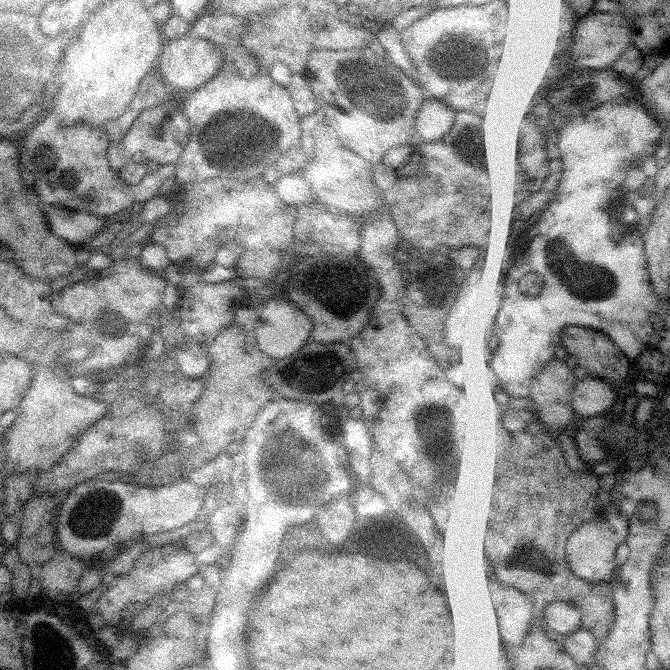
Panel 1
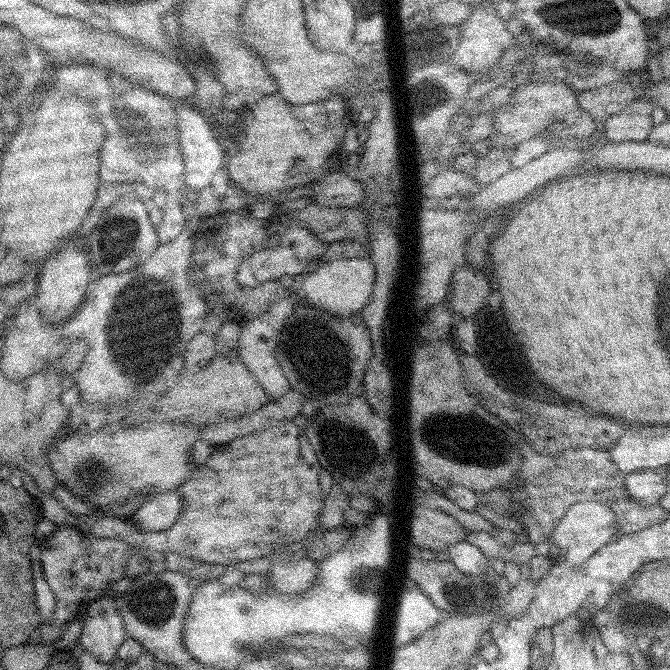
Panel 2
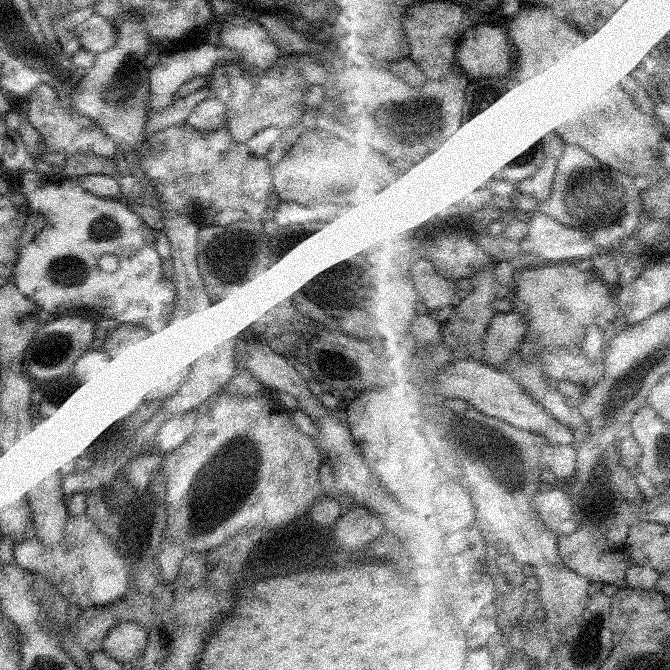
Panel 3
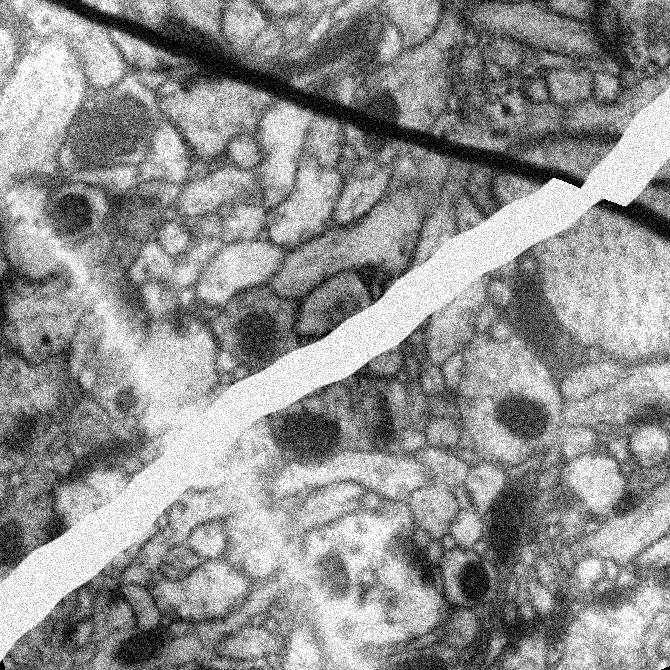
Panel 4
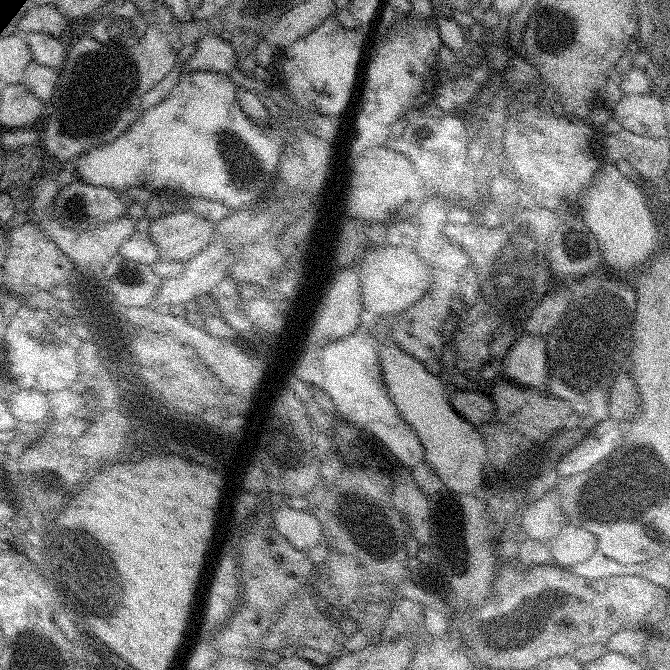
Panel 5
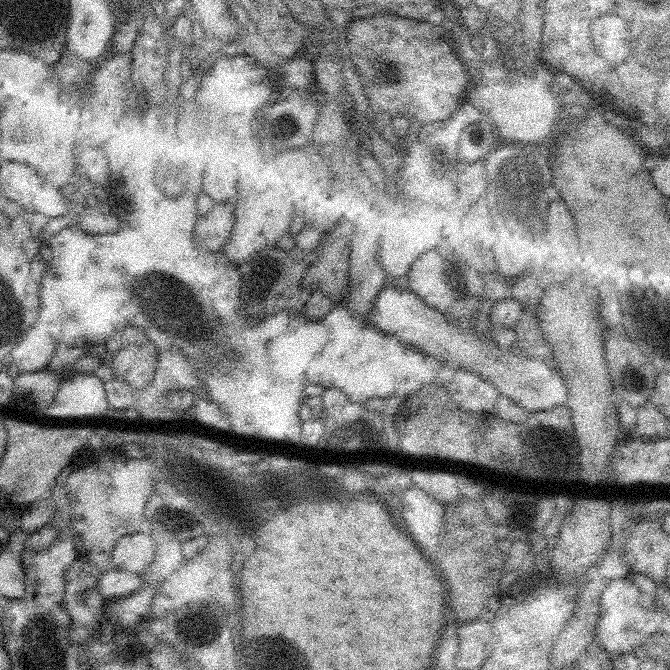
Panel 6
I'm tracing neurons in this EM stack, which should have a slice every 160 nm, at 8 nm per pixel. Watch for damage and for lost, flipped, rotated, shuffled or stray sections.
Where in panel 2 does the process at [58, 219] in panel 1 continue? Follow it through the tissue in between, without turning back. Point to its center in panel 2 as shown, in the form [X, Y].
[203, 160]

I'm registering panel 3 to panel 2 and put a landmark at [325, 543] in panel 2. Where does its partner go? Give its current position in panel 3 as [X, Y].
[145, 214]

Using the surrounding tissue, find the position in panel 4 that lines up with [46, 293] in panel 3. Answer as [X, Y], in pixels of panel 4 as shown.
[421, 607]

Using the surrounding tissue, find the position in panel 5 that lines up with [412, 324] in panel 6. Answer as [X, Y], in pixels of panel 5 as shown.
[382, 348]

